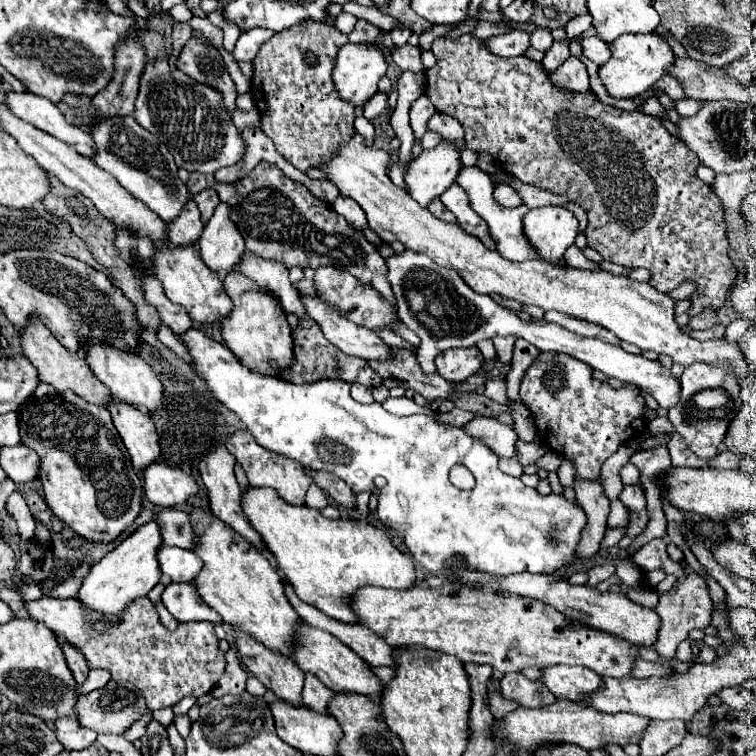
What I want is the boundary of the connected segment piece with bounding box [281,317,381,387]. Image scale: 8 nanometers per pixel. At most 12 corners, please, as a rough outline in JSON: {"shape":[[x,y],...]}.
{"shape":[[309,317],[293,329],[291,367],[281,377],[303,385],[343,379],[381,385],[363,359],[341,353]]}

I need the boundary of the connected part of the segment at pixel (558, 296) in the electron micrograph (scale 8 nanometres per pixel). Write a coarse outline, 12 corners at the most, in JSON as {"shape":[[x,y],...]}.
{"shape":[[355,133],[319,169],[385,243],[425,253],[477,293],[555,309],[627,343],[753,373],[701,342],[649,283],[503,261],[391,183]]}

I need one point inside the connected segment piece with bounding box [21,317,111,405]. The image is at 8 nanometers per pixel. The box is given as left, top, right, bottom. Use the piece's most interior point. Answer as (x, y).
(63, 369)

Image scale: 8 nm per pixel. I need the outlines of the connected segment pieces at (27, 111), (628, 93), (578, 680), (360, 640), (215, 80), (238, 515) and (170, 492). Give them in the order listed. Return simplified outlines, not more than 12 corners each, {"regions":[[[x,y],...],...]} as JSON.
{"regions":[[[7,91],[9,111],[91,157],[91,135],[33,93]],[[655,33],[609,43],[599,79],[617,99],[637,97],[675,57]],[[551,665],[539,681],[555,697],[579,701],[603,683],[583,665]],[[299,601],[289,603],[311,627],[335,635],[365,663],[393,665],[393,647],[361,625],[341,623]],[[191,37],[175,65],[219,89],[233,113],[237,99],[227,65],[215,47]],[[219,445],[199,463],[211,511],[267,559],[259,533],[241,509],[235,457]],[[153,461],[143,491],[155,507],[175,507],[197,495],[185,471]]]}

